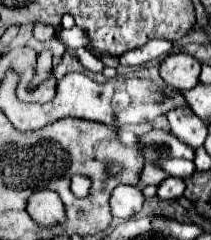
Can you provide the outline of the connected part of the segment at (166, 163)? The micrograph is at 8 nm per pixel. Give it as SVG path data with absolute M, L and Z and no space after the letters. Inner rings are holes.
M159 158L159 160L153 160L155 166L161 166L167 174L171 176L191 176L193 170L195 170L195 164L191 160L181 160L181 158Z

